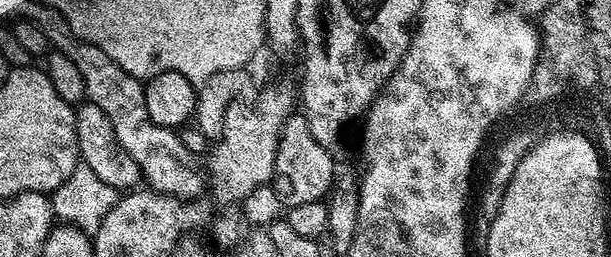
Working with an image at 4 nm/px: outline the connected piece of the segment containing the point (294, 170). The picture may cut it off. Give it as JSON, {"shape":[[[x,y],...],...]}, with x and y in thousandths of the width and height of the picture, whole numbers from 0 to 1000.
{"shape":[[[496,440],[471,451],[463,494],[457,498],[458,541],[450,545],[452,607],[442,724],[452,743],[460,794],[466,809],[481,798],[502,798],[507,782],[525,782],[543,743],[553,650],[545,591],[527,580],[520,549],[514,549],[514,518],[507,518],[507,471],[501,471]]]}

